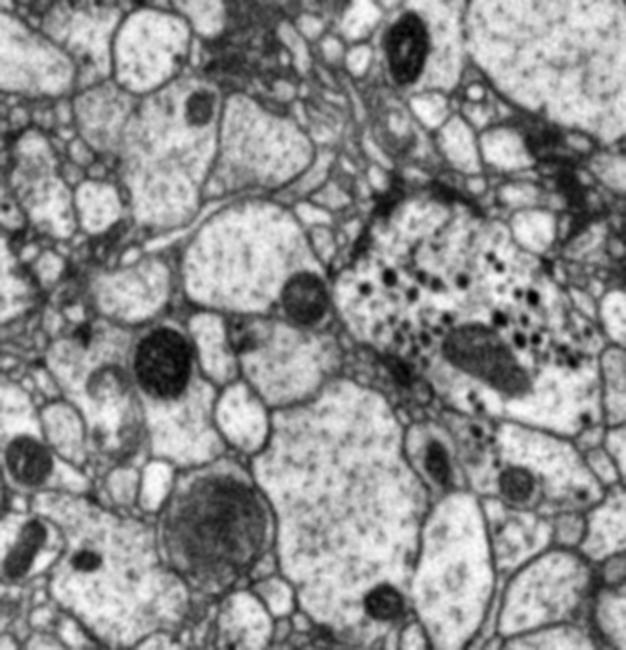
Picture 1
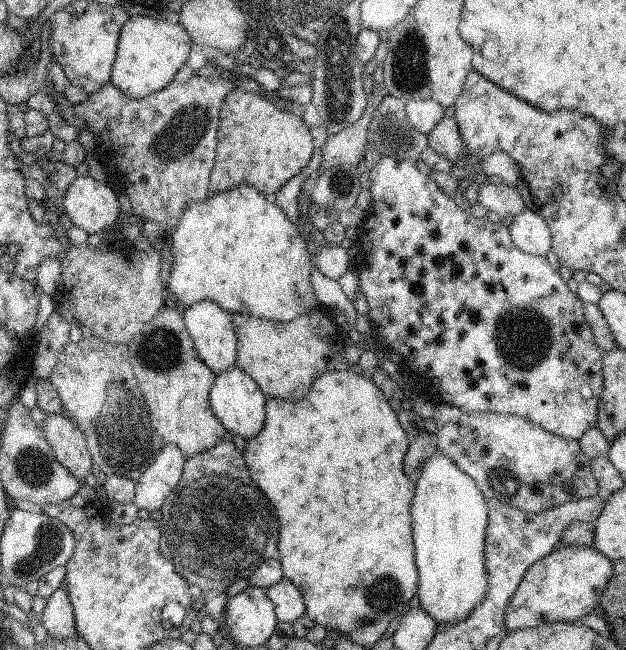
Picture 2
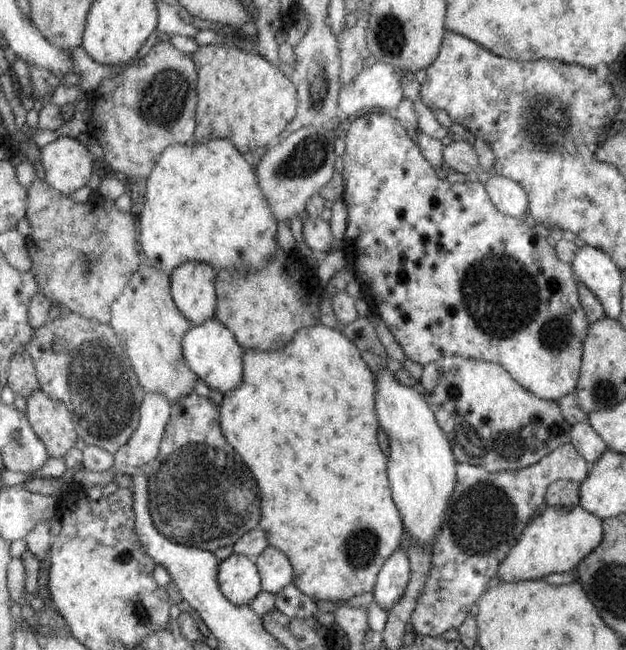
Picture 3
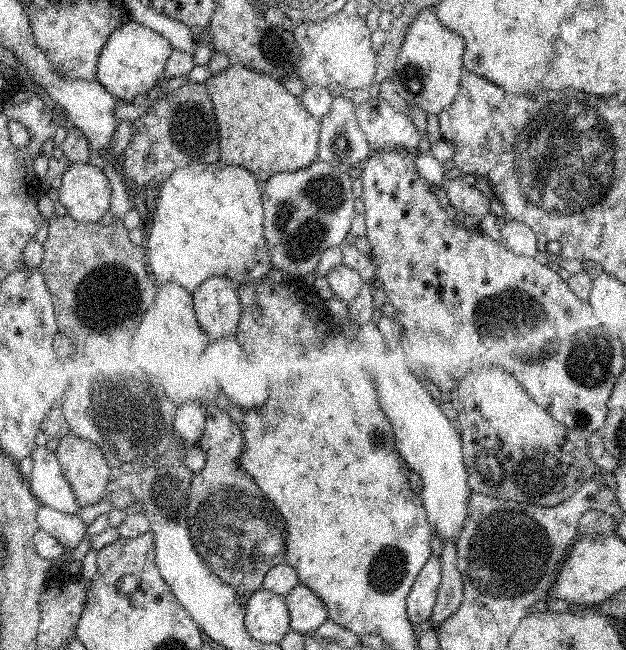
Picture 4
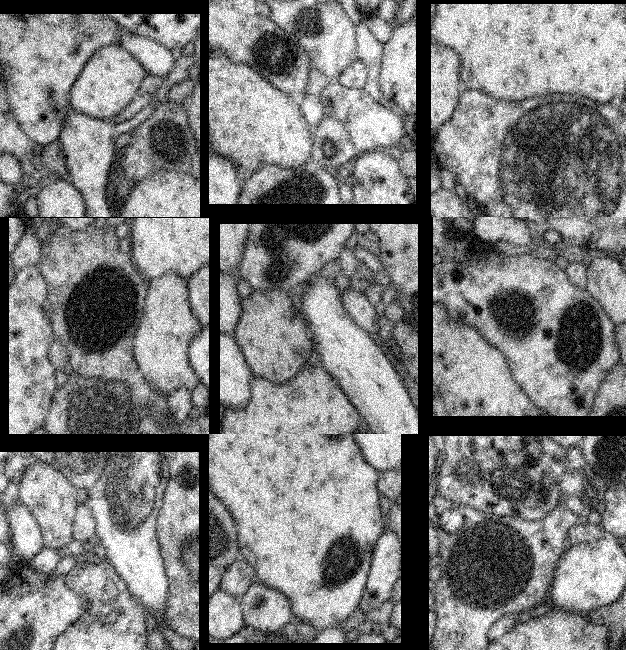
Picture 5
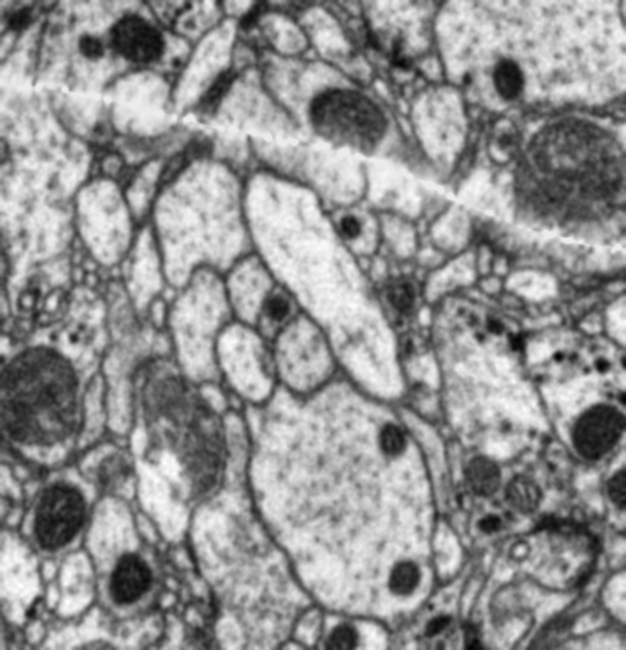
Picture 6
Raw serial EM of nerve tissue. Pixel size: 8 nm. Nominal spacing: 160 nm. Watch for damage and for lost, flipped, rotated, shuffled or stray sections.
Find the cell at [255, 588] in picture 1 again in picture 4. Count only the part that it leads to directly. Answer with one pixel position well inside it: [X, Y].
[308, 611]

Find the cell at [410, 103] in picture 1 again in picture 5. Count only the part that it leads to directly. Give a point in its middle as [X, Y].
[372, 127]

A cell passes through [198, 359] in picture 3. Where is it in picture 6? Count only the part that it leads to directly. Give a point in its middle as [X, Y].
[248, 365]

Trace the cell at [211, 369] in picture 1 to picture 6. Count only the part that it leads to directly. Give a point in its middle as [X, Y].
[249, 284]

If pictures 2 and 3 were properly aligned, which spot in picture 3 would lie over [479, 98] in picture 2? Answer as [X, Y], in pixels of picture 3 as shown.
[454, 59]

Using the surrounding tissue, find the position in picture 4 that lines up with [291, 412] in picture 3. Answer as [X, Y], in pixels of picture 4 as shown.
[320, 448]

